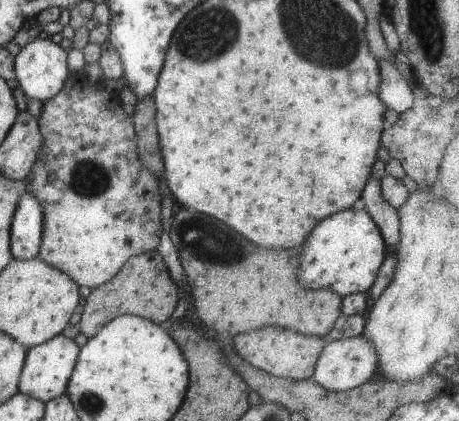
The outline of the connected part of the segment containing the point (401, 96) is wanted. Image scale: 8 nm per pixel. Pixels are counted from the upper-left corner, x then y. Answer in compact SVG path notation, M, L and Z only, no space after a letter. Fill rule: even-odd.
M380 59L378 94L386 109L406 115L418 102L412 95L410 83L398 71L396 63L390 59Z

